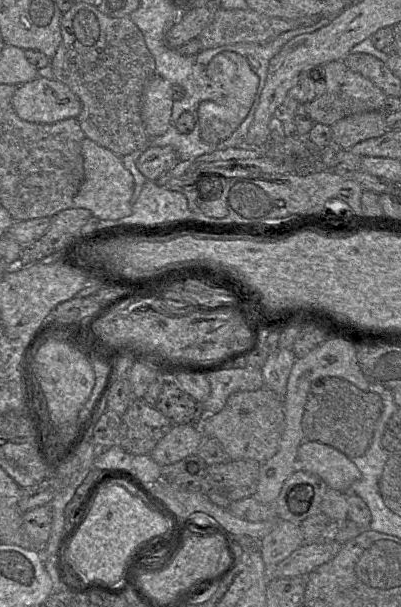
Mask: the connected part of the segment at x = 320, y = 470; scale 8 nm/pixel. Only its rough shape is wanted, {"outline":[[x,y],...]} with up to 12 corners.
{"outline":[[304,440],[297,466],[328,488],[348,492],[361,478],[352,459],[332,446]]}

